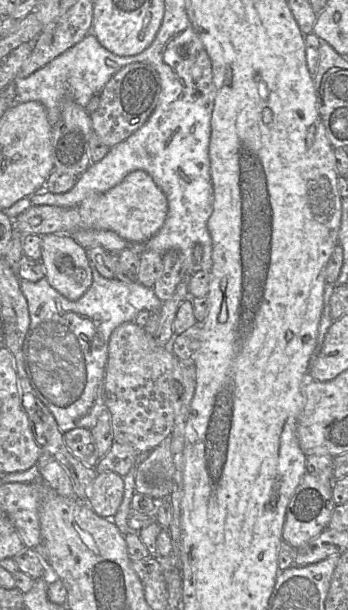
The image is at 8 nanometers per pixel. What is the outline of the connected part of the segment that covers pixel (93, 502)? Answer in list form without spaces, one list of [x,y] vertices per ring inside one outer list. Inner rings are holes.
[[[114,472],[97,473],[86,495],[86,504],[99,516],[113,517],[124,495],[124,480]]]

